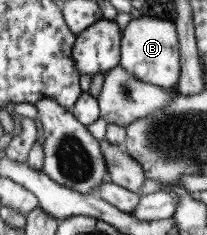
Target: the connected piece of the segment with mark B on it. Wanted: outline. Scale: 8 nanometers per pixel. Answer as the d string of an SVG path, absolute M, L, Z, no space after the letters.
M147 16L132 18L121 32L119 65L136 80L147 84L172 88L179 78L179 52L173 21Z

